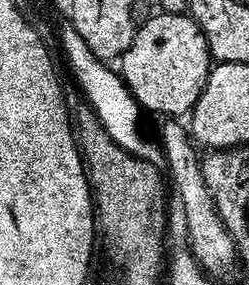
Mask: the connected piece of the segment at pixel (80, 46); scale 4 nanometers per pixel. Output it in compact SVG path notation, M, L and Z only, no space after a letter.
M75 25L71 30L63 30L63 40L67 42L67 49L71 50L71 60L75 62L75 70L79 70L74 81L78 85L87 86L87 90L91 90L91 98L95 98L95 104L99 106L99 112L104 121L107 126L111 126L111 134L115 134L115 138L119 138L120 145L128 147L129 152L133 152L138 158L145 159L147 163L151 163L159 169L164 169L167 165L167 158L164 156L160 143L143 132L141 108L132 96L131 90L128 89L127 83L116 71L114 73L107 67L110 65L95 57L81 34L77 32Z

